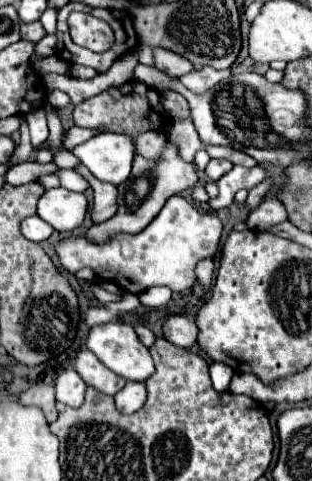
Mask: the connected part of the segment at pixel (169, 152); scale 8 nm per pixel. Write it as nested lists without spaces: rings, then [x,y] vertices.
[[[168,140],[162,154],[156,160],[146,160],[142,156],[134,158],[130,178],[118,186],[118,206],[120,208],[118,208],[116,216],[112,216],[110,220],[106,220],[102,224],[94,224],[86,232],[86,236],[94,242],[102,242],[118,232],[138,234],[142,228],[146,228],[150,224],[150,220],[154,220],[154,216],[158,216],[158,212],[162,210],[162,206],[166,204],[166,200],[170,196],[176,196],[188,188],[194,188],[198,180],[200,180],[200,176],[198,176],[196,166],[190,162],[184,162],[178,154],[178,146]]]

